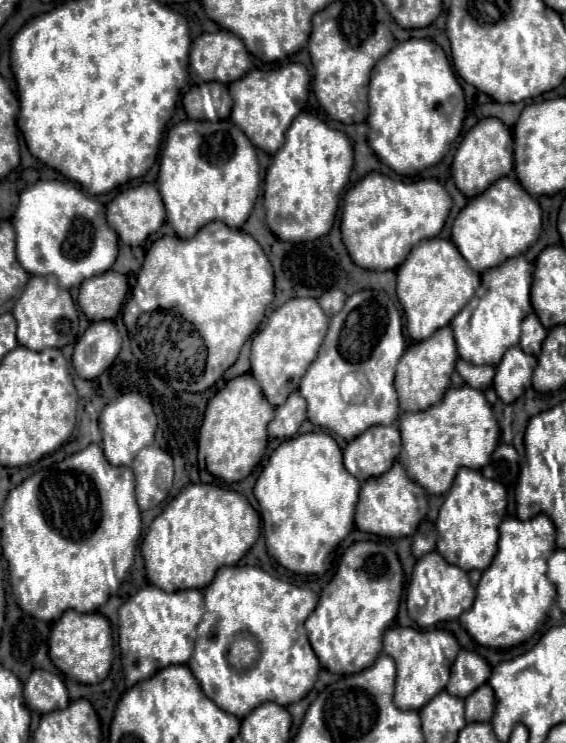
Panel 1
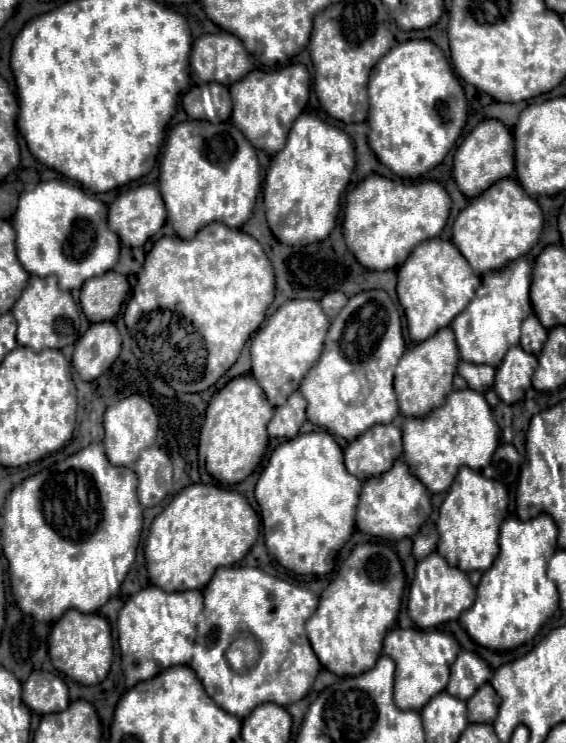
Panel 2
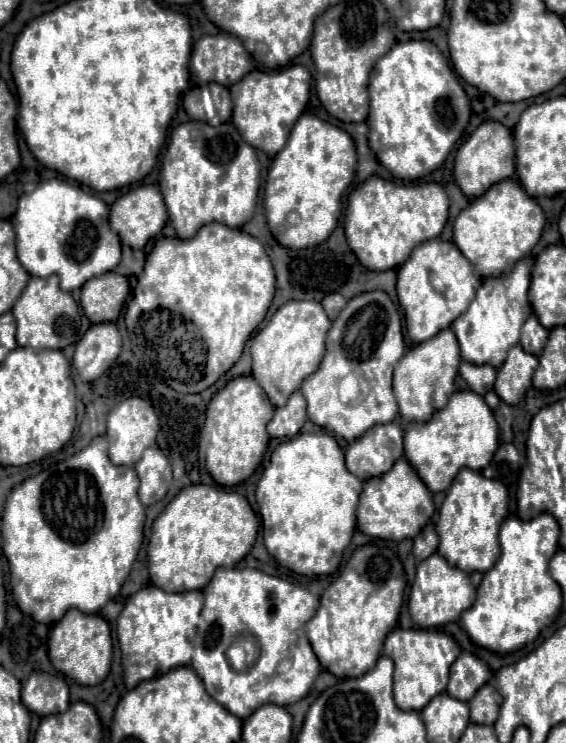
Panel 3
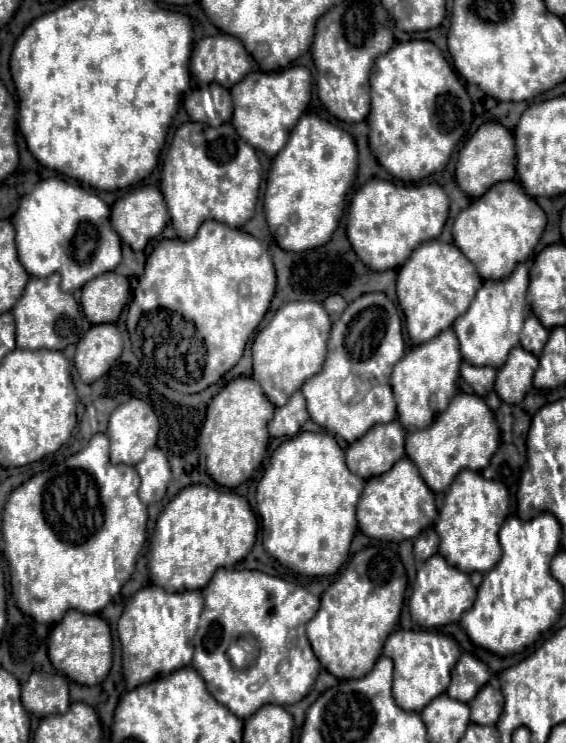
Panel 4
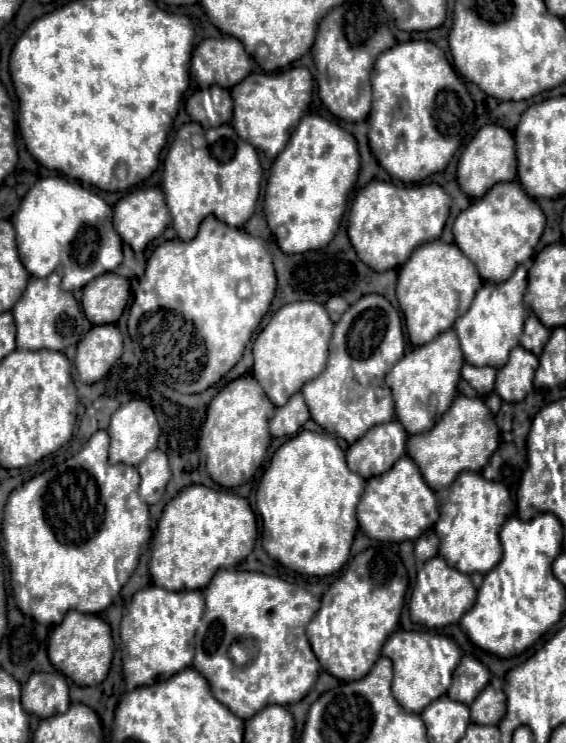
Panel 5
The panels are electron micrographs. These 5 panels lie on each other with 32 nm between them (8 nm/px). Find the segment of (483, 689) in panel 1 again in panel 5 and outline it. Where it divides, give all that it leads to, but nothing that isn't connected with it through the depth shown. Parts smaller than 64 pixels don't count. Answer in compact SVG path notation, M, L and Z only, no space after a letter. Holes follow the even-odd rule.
M492 680L484 692L470 706L472 722L476 724L498 724L504 718L506 694L500 680Z

